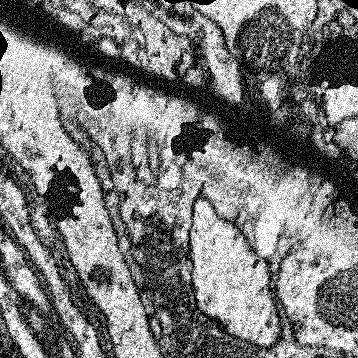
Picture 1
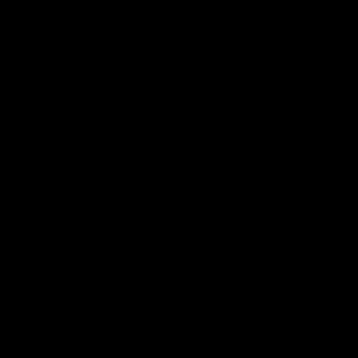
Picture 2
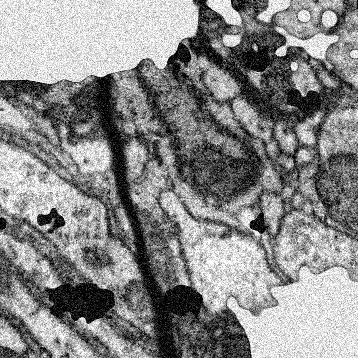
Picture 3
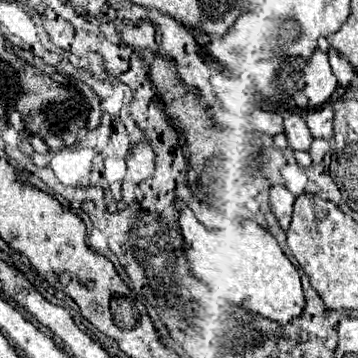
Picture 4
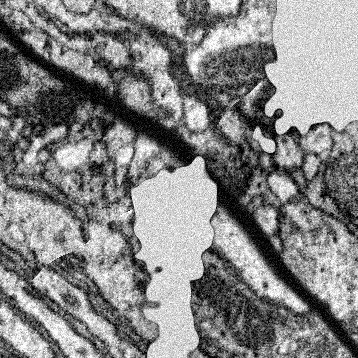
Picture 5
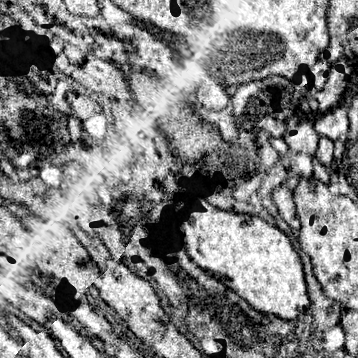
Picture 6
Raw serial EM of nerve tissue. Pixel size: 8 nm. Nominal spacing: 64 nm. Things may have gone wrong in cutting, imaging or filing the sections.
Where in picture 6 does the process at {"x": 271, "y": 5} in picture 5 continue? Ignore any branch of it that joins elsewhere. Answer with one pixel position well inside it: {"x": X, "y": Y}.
{"x": 280, "y": 30}

